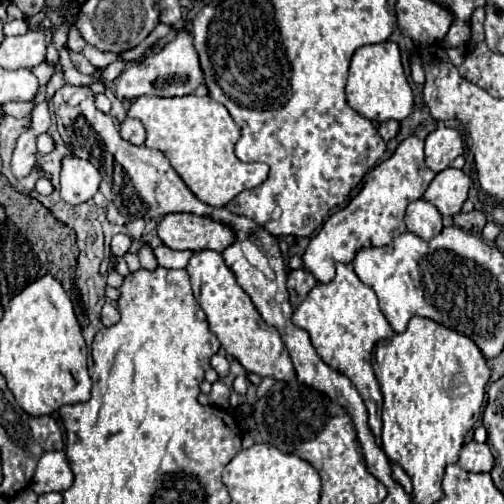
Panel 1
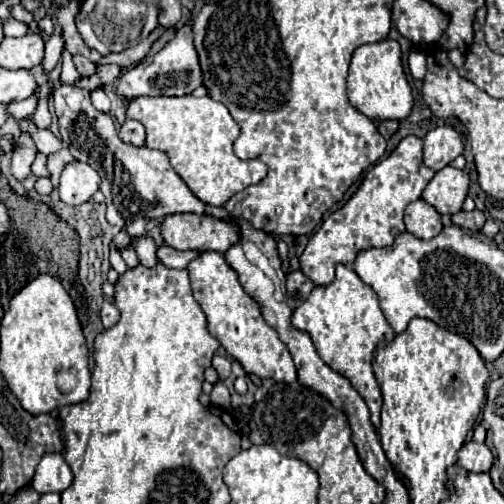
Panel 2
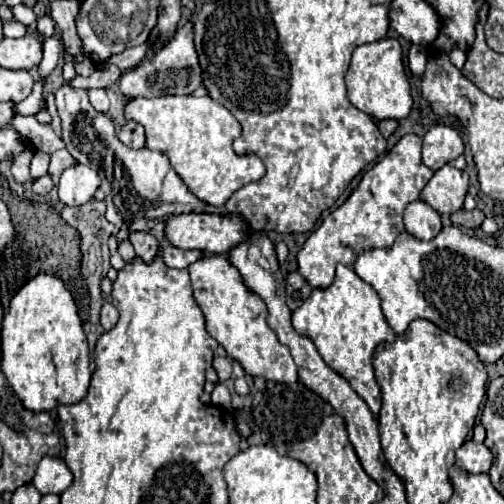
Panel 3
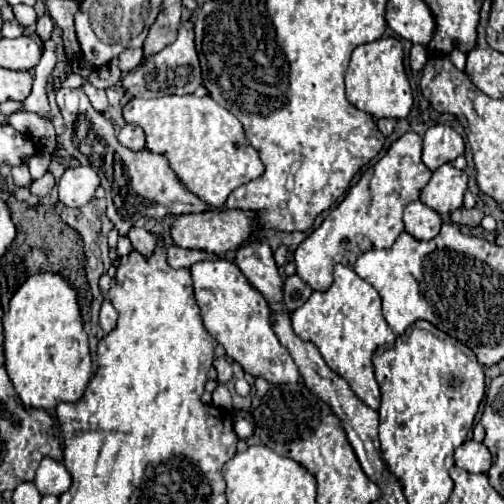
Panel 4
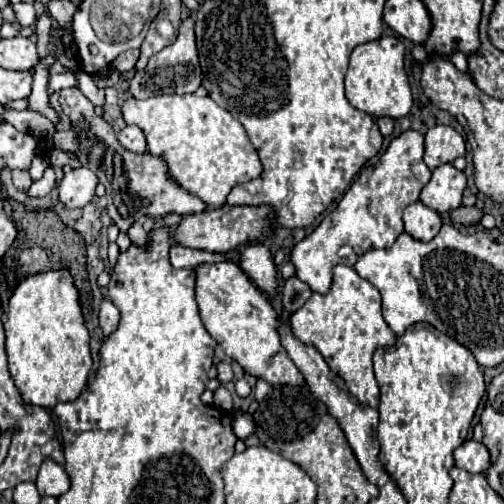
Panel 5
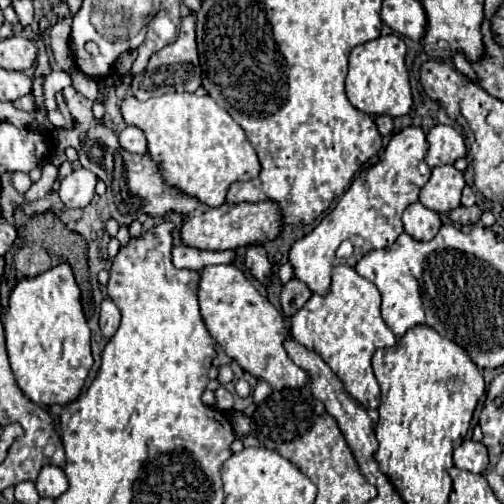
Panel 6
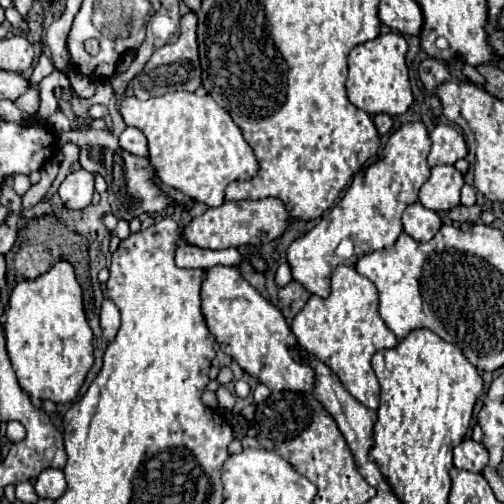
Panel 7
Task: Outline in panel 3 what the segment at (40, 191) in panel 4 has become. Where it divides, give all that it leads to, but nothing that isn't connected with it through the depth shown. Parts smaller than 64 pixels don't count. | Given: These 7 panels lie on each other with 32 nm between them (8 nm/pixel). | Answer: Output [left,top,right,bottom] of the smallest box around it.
[32,174,54,196]

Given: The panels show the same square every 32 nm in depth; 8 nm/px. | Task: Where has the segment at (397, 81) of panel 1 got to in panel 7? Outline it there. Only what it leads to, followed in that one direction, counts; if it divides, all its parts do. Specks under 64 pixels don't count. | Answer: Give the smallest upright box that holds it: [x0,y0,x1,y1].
[348,32,412,116]

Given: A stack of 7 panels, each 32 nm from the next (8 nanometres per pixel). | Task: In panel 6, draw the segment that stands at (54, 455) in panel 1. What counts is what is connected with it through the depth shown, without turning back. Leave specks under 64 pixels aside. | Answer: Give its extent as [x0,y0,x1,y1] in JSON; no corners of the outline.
[36,464,68,498]

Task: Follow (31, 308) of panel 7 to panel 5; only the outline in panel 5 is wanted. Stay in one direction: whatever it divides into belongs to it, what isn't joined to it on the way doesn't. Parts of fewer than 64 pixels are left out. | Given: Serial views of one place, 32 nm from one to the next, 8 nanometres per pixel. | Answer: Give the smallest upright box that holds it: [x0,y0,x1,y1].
[4,268,92,408]

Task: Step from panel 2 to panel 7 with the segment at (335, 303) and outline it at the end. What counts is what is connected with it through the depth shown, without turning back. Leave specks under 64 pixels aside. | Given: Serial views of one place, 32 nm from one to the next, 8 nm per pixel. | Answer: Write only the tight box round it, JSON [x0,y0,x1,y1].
[290,264,398,408]

